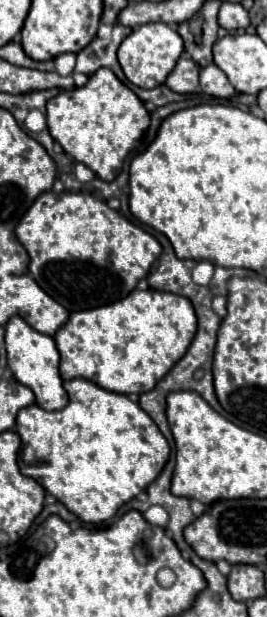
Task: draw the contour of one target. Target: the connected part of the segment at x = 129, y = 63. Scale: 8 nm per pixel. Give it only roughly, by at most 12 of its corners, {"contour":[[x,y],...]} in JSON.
{"contour":[[165,22],[137,26],[119,46],[127,80],[155,88],[183,38]]}

